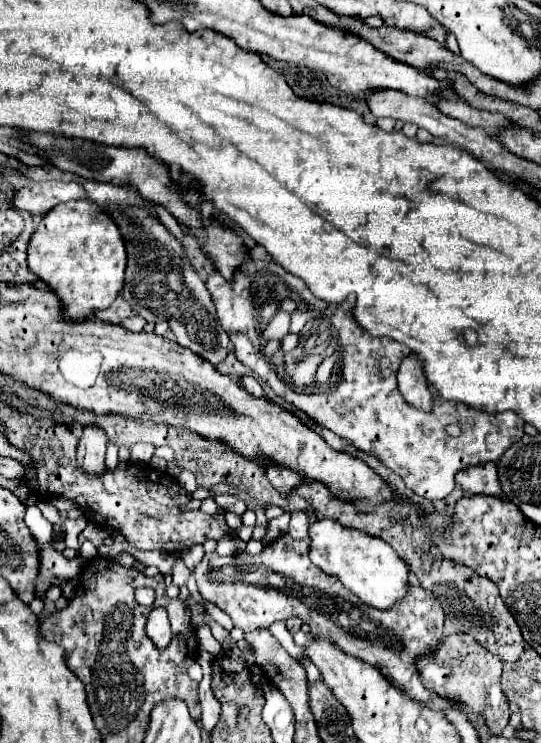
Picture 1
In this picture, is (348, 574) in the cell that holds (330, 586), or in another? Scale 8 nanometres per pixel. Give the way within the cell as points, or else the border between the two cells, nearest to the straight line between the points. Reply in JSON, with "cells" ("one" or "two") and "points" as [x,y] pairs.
{"cells":"two","points":[[309,553],[309,558],[314,565],[320,567],[324,573],[339,579],[340,583],[346,586],[346,589],[357,595],[366,605],[372,606]]}

